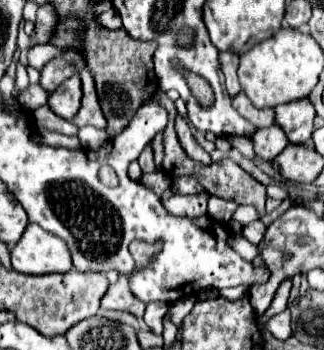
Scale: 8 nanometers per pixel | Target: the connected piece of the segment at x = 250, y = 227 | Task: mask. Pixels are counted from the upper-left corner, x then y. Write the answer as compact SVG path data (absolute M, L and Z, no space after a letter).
M260 220L250 222L250 224L246 224L246 226L242 228L242 236L244 236L248 242L252 242L252 244L258 244L258 242L262 240L264 232L266 232L266 226L264 226Z

